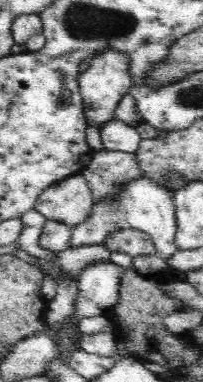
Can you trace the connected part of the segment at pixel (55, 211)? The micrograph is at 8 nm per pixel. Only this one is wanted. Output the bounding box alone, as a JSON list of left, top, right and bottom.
[34,173,93,228]

